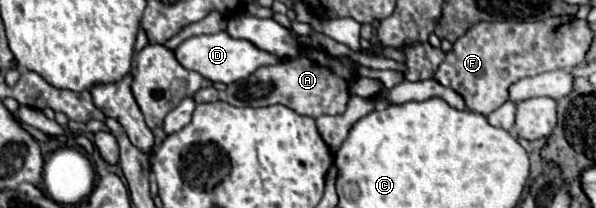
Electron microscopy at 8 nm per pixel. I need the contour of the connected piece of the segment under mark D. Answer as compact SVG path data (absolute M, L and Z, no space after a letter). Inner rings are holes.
M219 31L215 35L197 35L197 37L185 39L175 49L175 57L185 69L197 71L205 79L209 79L213 83L225 83L225 85L249 77L261 65L277 65L279 63L279 59L275 55L257 49L253 43L249 43L245 39L233 39L225 31Z

